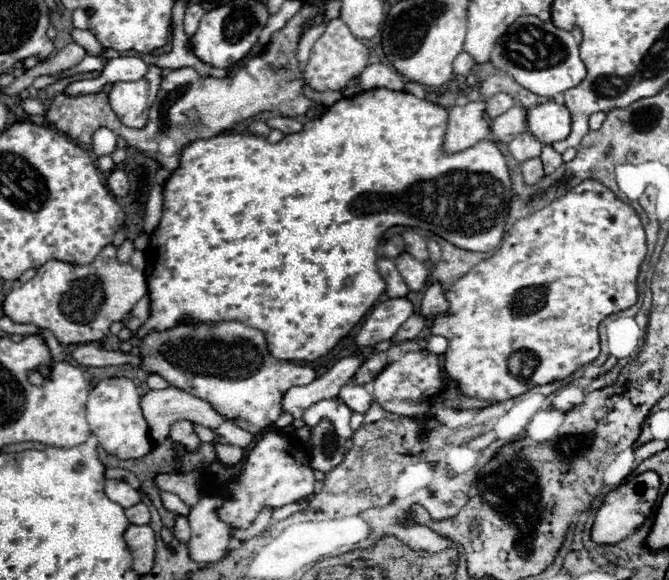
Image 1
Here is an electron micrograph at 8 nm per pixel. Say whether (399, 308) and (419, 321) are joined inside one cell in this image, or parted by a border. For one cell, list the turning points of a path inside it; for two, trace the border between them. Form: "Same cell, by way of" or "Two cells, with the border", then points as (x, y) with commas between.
Two cells, with the border (391, 341), (391, 338), (407, 321), (407, 318), (412, 316), (414, 311), (417, 310)

